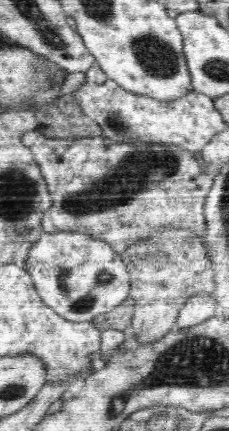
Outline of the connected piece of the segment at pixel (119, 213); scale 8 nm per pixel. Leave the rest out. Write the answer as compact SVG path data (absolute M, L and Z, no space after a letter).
M36 130L22 134L20 139L33 152L50 193L51 207L44 211L40 226L43 232L70 230L101 237L119 255L134 241L146 238L150 232L162 228L162 224L190 228L202 238L205 227L198 226L198 222L205 222L203 208L206 196L213 186L213 174L206 173L206 169L186 149L178 145L141 140L114 142L104 136L48 138Z

